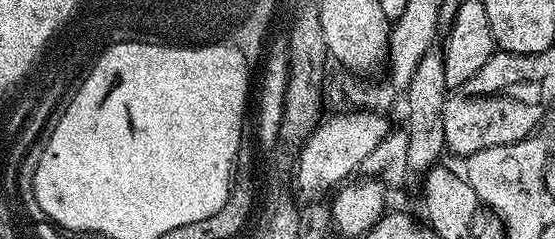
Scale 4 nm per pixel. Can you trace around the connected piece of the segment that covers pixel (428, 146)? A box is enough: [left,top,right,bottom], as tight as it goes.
[403,52,450,172]

